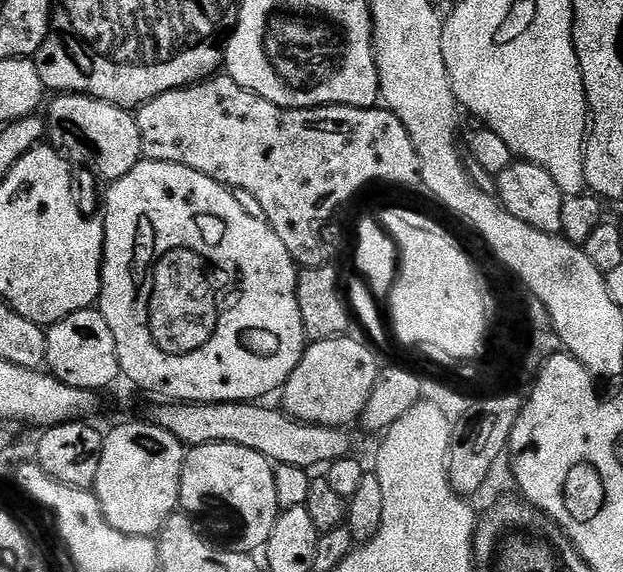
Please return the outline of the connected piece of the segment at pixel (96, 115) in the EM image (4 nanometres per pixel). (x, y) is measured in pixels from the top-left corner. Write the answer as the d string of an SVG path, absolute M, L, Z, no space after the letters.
M60 93L53 99L56 100L52 104L47 104L46 114L46 131L50 139L52 135L51 142L63 148L73 160L85 163L98 178L115 181L141 162L140 134L131 110L89 95Z

